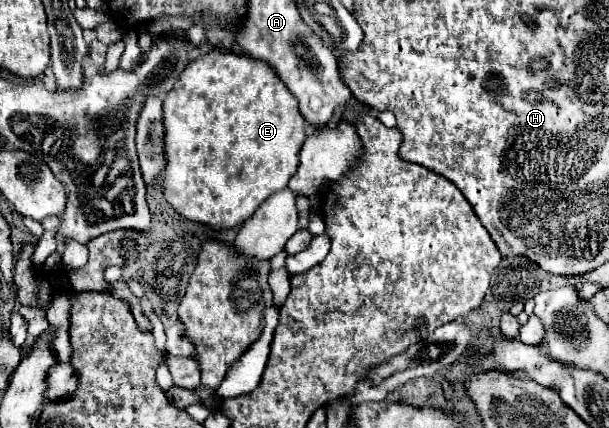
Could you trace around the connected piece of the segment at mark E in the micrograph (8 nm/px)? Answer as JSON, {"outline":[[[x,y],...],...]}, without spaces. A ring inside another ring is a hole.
{"outline":[[[228,51],[224,55],[200,55],[198,59],[194,59],[184,73],[180,75],[180,81],[176,81],[176,85],[170,89],[170,93],[164,99],[164,125],[166,125],[166,157],[168,157],[168,165],[164,171],[164,193],[166,193],[166,201],[186,219],[192,221],[200,221],[204,225],[216,227],[216,229],[230,229],[236,227],[238,223],[246,221],[256,209],[258,205],[270,197],[270,193],[276,193],[280,189],[284,189],[290,181],[290,177],[296,173],[298,169],[298,153],[304,145],[304,137],[306,137],[306,121],[298,111],[298,101],[296,97],[288,91],[288,87],[284,87],[282,79],[278,77],[278,73],[274,71],[274,67],[266,61],[254,59],[246,53],[240,51]]]}

